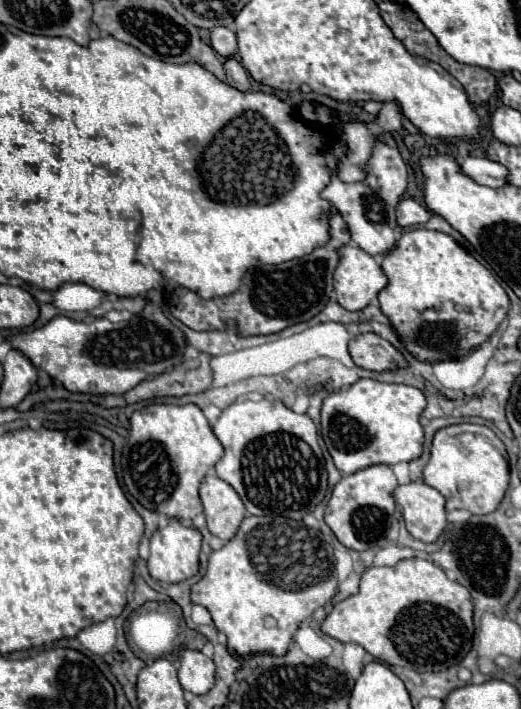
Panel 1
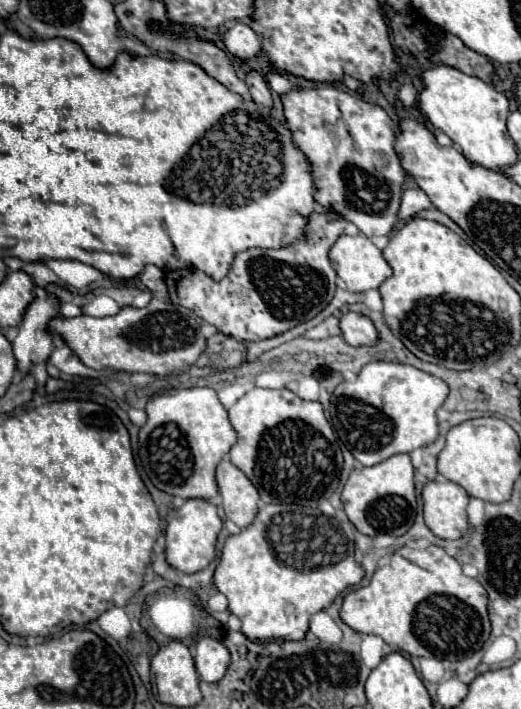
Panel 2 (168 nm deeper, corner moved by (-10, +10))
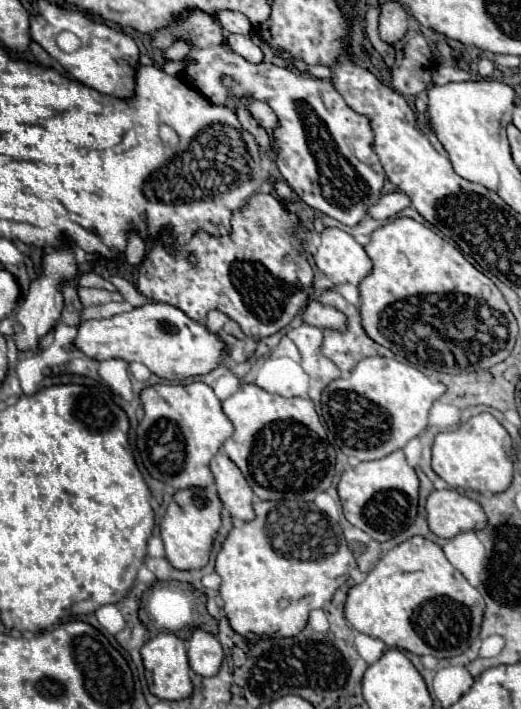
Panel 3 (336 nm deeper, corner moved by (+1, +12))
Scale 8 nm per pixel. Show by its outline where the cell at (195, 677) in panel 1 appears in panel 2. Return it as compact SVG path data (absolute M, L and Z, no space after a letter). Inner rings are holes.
M203 636L195 648L195 666L205 682L219 682L229 666L231 654L219 640Z

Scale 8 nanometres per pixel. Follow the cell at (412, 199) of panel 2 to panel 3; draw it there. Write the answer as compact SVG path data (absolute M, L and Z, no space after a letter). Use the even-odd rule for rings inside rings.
M390 192L384 194L372 208L370 208L370 216L376 220L388 220L394 218L400 210L410 206L410 198L404 192Z

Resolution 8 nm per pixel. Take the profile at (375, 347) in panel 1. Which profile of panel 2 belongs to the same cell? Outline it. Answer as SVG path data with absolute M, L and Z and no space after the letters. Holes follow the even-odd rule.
M343 312L339 316L339 328L345 342L351 346L369 346L377 342L377 330L373 322L363 314Z

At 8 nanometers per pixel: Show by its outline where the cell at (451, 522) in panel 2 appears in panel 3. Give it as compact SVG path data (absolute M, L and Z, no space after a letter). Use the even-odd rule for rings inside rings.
M432 490L426 500L428 526L438 538L452 538L486 524L484 510L456 490Z

